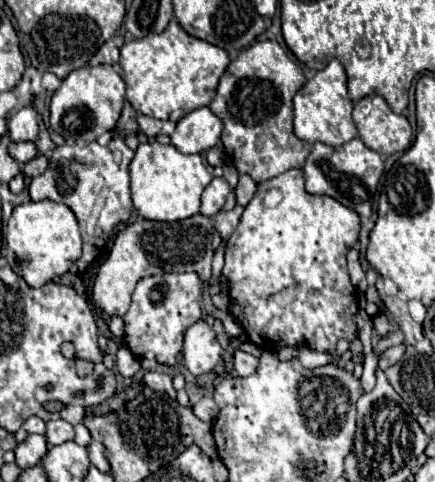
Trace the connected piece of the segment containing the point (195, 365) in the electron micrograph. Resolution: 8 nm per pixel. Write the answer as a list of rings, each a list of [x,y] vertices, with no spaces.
[[[199,320],[185,332],[183,356],[185,356],[183,360],[185,368],[195,376],[207,374],[219,364],[221,346],[207,322]]]

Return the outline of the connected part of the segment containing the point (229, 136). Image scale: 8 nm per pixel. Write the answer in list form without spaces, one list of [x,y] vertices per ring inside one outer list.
[[[263,40],[255,42],[249,48],[245,48],[225,70],[225,74],[219,80],[217,96],[211,102],[211,110],[215,116],[221,118],[223,122],[223,134],[221,142],[225,148],[225,154],[229,162],[237,168],[239,174],[249,174],[255,182],[271,180],[291,168],[303,168],[311,144],[305,140],[299,140],[293,132],[293,96],[295,92],[305,84],[305,74],[303,70],[285,54],[285,50],[273,42],[273,40]]]

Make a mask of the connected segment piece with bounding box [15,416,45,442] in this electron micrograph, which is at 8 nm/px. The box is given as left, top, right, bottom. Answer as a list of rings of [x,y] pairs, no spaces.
[[[31,416],[31,418],[27,418],[23,424],[21,424],[21,428],[15,432],[15,438],[17,438],[17,442],[23,442],[29,434],[33,434],[33,432],[37,432],[37,434],[43,434],[45,432],[45,422],[39,418],[39,416]]]

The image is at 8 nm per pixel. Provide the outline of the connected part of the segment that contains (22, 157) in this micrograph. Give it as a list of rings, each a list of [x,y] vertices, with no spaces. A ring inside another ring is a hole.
[[[11,142],[11,144],[9,144],[9,156],[11,156],[15,162],[25,164],[25,162],[29,162],[31,158],[37,156],[37,148],[35,148],[33,142],[17,142],[17,144]]]

